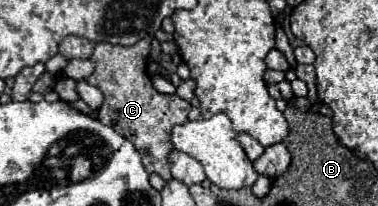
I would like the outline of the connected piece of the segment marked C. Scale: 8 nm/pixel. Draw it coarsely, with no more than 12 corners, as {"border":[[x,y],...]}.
{"border":[[150,38],[98,42],[98,120],[130,140],[148,174],[172,180],[170,132],[190,102],[148,76]]}

